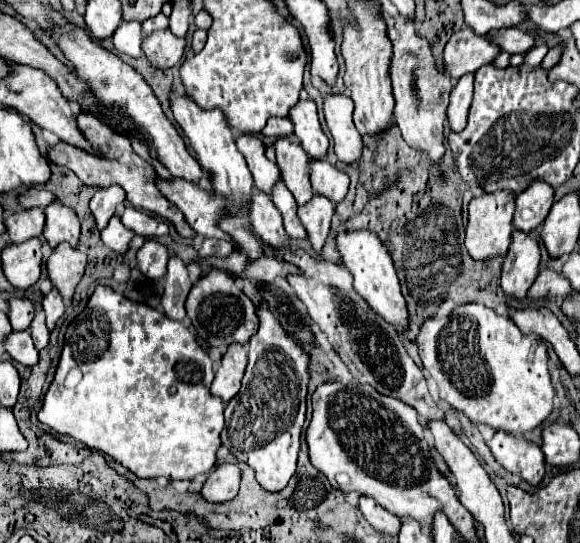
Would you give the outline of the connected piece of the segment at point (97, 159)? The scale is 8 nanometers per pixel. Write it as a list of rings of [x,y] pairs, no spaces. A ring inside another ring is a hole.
[[[78,113],[78,129],[84,133],[84,137],[88,139],[88,143],[92,145],[92,149],[96,153],[88,153],[80,147],[74,147],[74,145],[68,145],[68,143],[56,143],[48,149],[48,159],[56,165],[64,165],[68,169],[72,169],[78,179],[84,183],[84,185],[94,185],[94,187],[110,187],[110,185],[120,185],[124,191],[126,191],[126,201],[138,209],[144,209],[144,211],[150,211],[150,213],[156,213],[164,219],[168,219],[176,231],[184,237],[194,237],[196,233],[190,229],[190,225],[186,223],[184,215],[180,213],[180,209],[176,209],[176,205],[172,205],[154,185],[154,179],[156,179],[156,171],[150,163],[146,163],[144,159],[140,159],[132,147],[130,147],[130,141],[126,137],[116,137],[116,133],[112,133],[112,129],[108,129],[104,123],[100,123],[94,115],[90,113]]]

